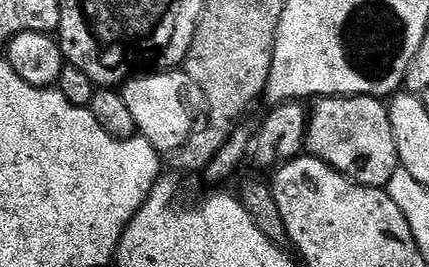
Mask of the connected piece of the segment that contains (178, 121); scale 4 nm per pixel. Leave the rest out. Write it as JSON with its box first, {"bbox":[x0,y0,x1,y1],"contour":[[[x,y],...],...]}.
{"bbox":[119,69,190,156],"contour":[[[180,69],[134,76],[120,87],[119,92],[127,102],[131,116],[135,116],[137,134],[146,138],[162,156],[178,153],[190,141],[189,90],[189,77]]]}

